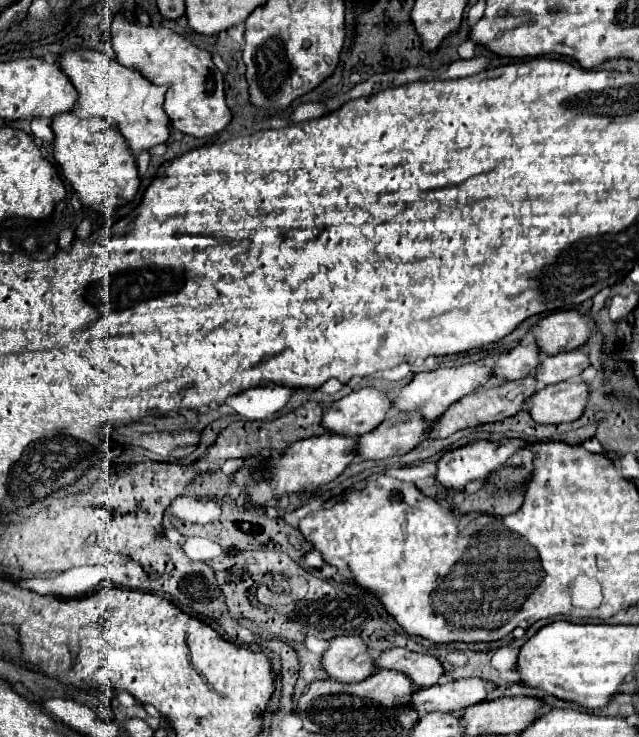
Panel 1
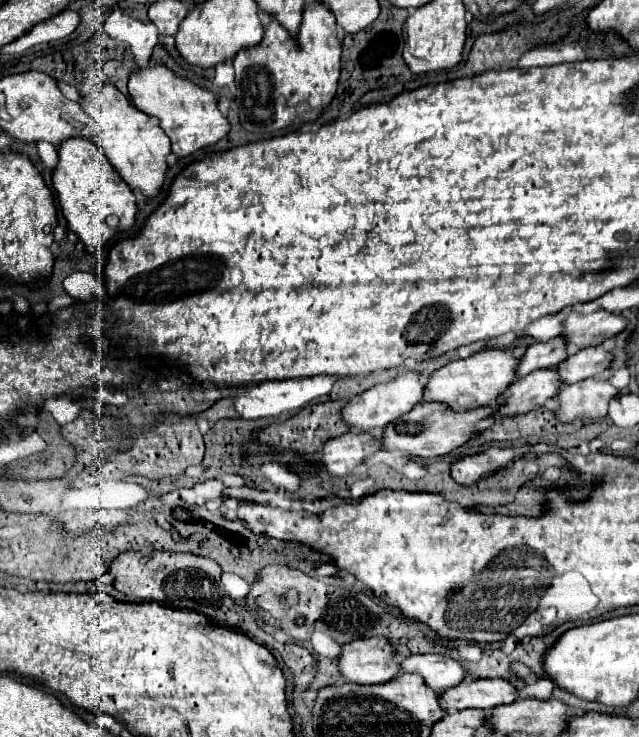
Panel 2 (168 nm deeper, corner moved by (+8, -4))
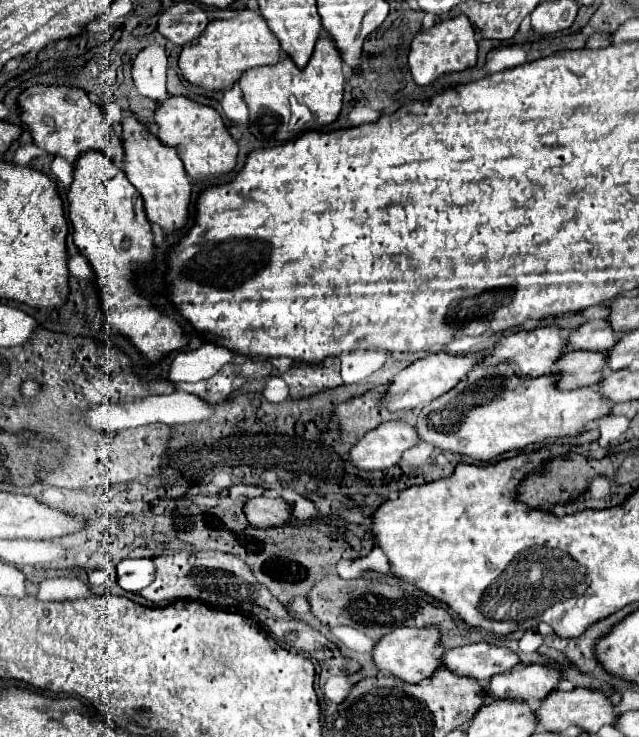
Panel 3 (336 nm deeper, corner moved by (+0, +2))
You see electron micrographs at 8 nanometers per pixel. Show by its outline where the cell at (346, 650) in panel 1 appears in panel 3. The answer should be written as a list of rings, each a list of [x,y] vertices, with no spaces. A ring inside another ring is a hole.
[[[396,628],[376,642],[372,650],[374,664],[384,674],[416,684],[422,678],[428,678],[428,674],[432,674],[440,666],[438,638],[440,634],[436,628]]]

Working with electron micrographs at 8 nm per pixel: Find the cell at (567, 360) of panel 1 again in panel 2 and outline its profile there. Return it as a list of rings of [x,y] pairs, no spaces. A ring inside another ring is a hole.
[[[602,346],[584,348],[578,354],[570,356],[566,362],[558,364],[558,374],[564,380],[564,384],[574,384],[604,372],[612,364],[612,360],[614,354],[604,350]]]

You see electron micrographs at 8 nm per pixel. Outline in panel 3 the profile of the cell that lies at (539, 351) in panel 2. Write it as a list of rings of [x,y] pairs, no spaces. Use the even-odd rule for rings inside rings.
[[[592,320],[576,330],[570,332],[568,336],[568,346],[574,350],[610,350],[610,346],[620,338],[620,334],[612,332],[612,328],[606,324],[606,320]]]

